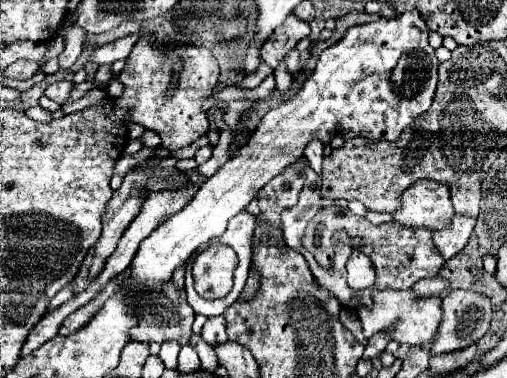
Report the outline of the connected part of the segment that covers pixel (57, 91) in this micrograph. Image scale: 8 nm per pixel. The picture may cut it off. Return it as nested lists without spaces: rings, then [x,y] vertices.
[[[63,79],[63,81],[57,81],[57,83],[49,85],[49,87],[45,89],[45,95],[47,95],[51,101],[55,101],[55,103],[63,105],[63,103],[69,99],[69,93],[71,93],[71,89],[73,89],[73,83]]]

